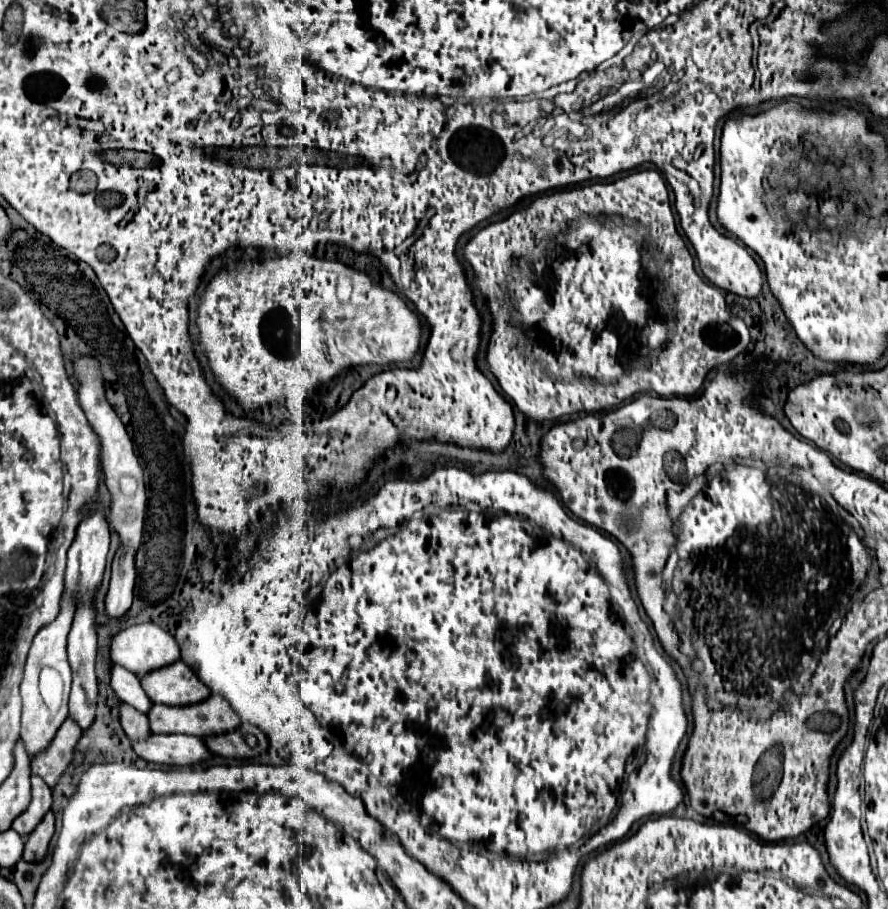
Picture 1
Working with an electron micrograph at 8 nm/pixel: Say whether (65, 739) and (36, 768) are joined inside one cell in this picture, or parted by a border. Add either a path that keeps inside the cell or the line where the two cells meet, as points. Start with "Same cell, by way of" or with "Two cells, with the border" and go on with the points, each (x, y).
Same cell, by way of (49, 756)

